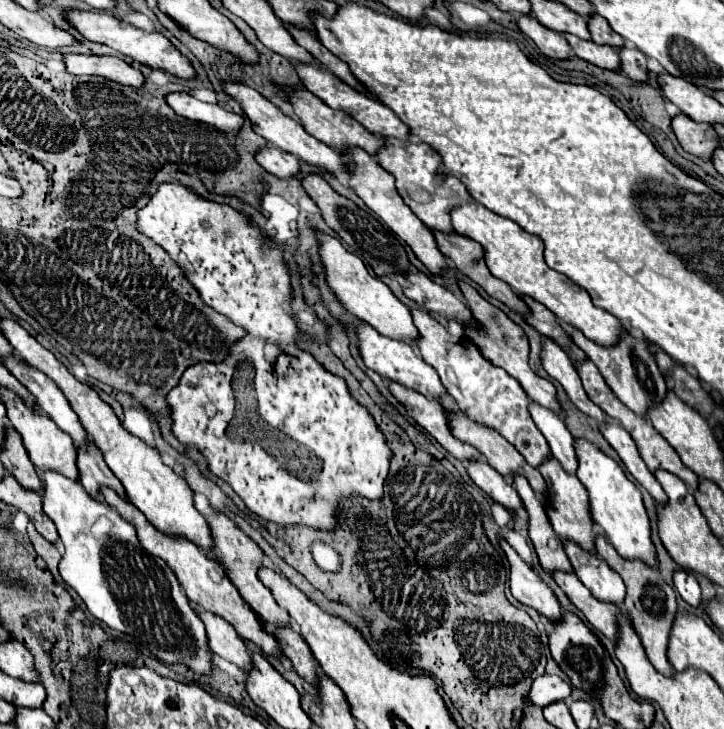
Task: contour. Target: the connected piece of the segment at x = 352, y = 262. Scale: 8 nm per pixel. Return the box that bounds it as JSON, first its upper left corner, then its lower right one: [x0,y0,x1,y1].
[314,228,418,342]

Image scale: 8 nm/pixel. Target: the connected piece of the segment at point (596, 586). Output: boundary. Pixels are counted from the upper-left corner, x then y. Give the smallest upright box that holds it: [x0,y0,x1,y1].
[562,540,626,604]

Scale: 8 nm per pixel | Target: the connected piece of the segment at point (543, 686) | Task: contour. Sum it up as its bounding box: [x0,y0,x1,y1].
[530,676,572,706]

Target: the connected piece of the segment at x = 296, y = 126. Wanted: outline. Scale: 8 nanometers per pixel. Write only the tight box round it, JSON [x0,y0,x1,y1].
[222,82,346,174]

